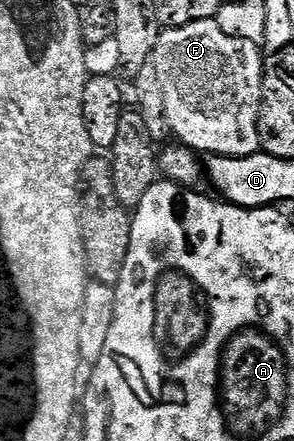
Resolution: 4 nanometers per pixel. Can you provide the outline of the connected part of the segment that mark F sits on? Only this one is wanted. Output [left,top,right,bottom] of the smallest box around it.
[150,18,264,158]

